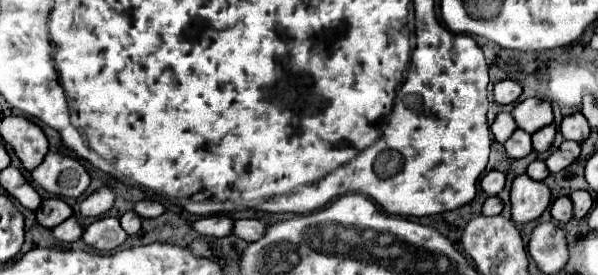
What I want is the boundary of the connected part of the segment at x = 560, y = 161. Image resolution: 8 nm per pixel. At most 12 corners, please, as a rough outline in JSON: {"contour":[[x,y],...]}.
{"contour":[[565,140],[547,160],[551,172],[567,168],[581,152],[579,142]]}

